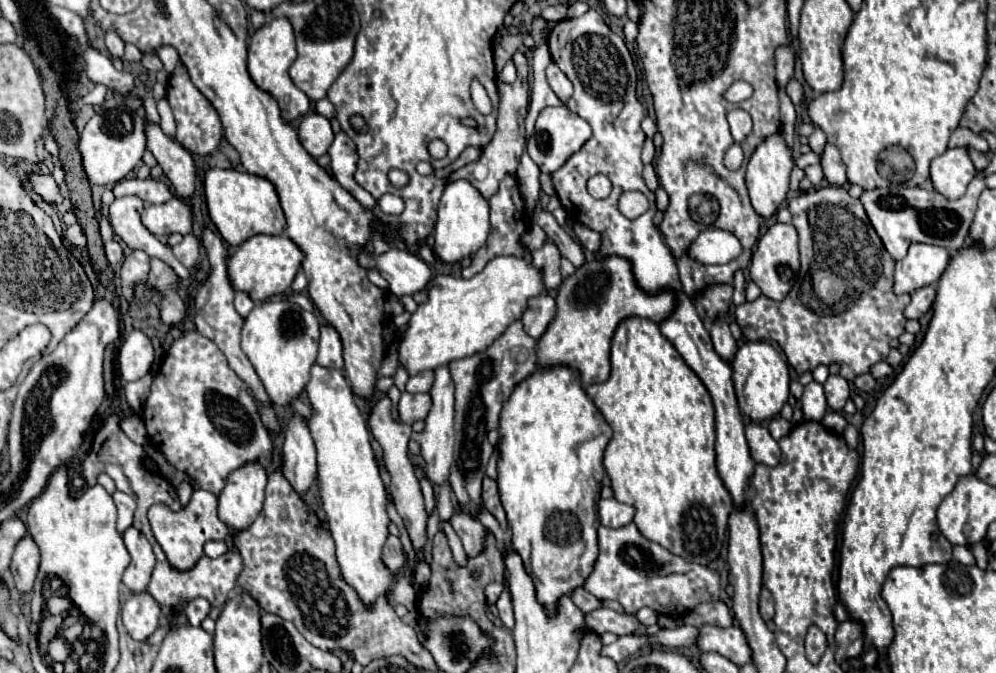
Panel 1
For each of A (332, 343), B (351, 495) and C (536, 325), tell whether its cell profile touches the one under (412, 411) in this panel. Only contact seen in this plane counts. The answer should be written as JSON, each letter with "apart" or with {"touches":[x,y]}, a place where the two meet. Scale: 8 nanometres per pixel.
{"A":"apart","B":"apart","C":"apart"}

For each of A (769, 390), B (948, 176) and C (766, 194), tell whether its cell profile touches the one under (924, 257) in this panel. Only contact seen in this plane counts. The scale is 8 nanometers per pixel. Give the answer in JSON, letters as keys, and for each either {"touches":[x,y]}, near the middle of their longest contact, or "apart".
{"A":"apart","B":"apart","C":"apart"}

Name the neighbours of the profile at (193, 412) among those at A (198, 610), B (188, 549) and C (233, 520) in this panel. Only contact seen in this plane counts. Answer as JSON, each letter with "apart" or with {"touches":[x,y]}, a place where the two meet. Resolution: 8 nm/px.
{"A":"apart","B":{"touches":[207,490]},"C":{"touches":[235,469]}}

